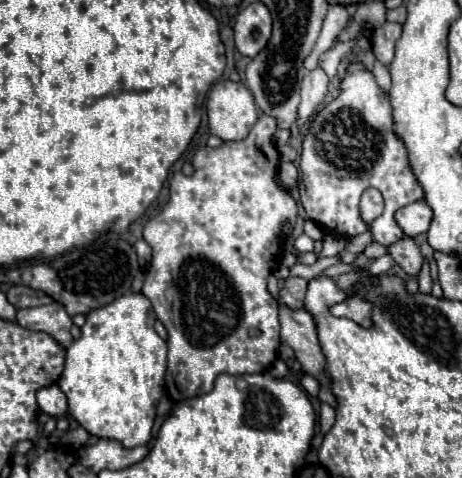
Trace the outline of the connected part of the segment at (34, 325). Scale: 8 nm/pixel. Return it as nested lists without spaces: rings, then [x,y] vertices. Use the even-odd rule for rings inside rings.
[[[59,302],[17,310],[17,324],[33,332],[49,334],[63,348],[69,348],[73,344],[73,338],[69,334],[73,322],[71,322],[71,316],[65,312],[65,306]]]

